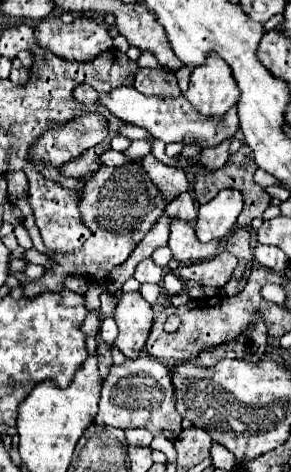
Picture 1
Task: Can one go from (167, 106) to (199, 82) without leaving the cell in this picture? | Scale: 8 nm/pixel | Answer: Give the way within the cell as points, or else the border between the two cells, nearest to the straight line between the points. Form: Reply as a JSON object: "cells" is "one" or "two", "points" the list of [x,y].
{"cells":"two","points":[[185,95],[186,99],[194,106],[194,109],[200,115],[203,115],[203,118],[222,118],[232,107],[236,106]]}

